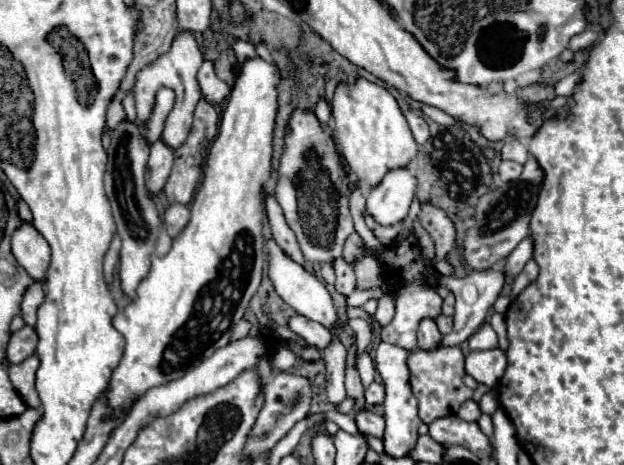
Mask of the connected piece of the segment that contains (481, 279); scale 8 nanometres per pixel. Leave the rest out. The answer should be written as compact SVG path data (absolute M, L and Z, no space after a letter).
M488 269L488 271L472 271L470 275L458 279L458 277L450 277L450 275L440 275L436 271L432 271L430 279L446 289L450 289L456 295L456 311L454 311L454 327L448 335L442 337L442 341L438 343L438 347L448 347L448 345L460 345L464 341L468 341L468 337L478 331L478 327L484 323L488 309L494 305L494 301L498 299L502 287L504 287L504 275L500 269Z

